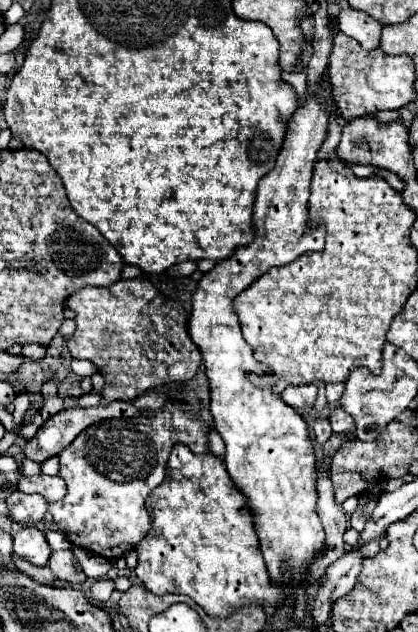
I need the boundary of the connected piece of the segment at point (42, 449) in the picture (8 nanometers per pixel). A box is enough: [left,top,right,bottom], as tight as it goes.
[25,401,139,463]

